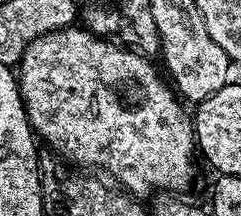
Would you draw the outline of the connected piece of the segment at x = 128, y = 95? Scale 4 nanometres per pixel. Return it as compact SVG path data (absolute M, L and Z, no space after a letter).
M75 24L62 30L54 30L45 36L41 36L37 40L33 40L29 44L29 48L25 48L23 58L17 64L19 97L23 100L23 107L27 109L27 120L31 123L32 131L34 131L42 141L44 138L44 140L51 145L48 147L68 163L76 164L75 162L88 162L91 166L100 166L101 169L108 170L108 172L116 178L114 181L118 183L126 193L132 196L143 196L139 194L154 196L160 192L183 192L179 190L189 189L191 181L195 178L195 158L197 159L195 124L192 115L188 113L188 111L187 114L183 111L184 103L177 97L176 91L168 85L162 73L159 75L158 72L155 71L155 66L151 62L154 61L152 61L150 57L140 54L139 51L121 46L114 40L100 38L99 35L93 34L90 30L80 28Z

